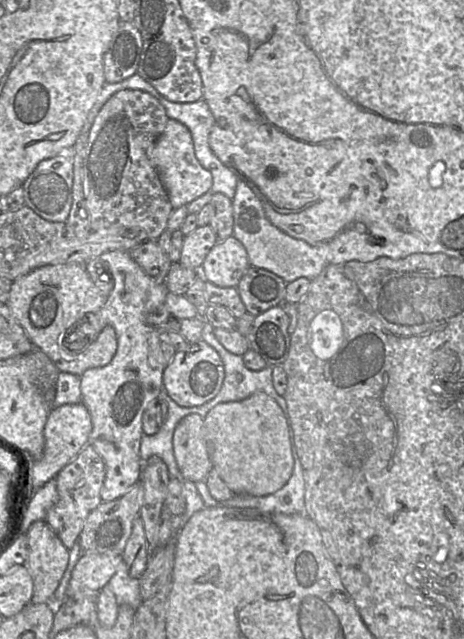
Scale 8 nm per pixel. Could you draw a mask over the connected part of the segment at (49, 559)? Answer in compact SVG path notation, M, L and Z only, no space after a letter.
M45 520L35 522L26 535L28 556L25 566L34 584L31 603L50 603L66 571L70 550Z

